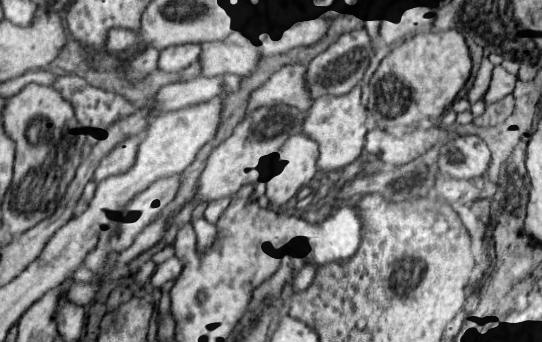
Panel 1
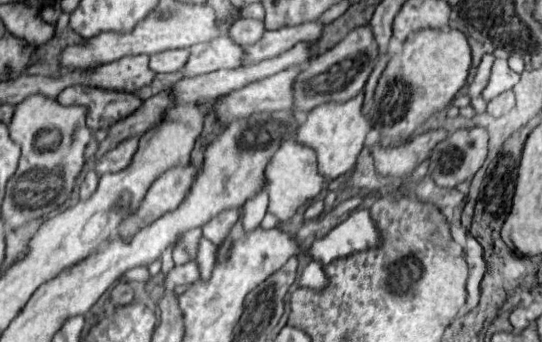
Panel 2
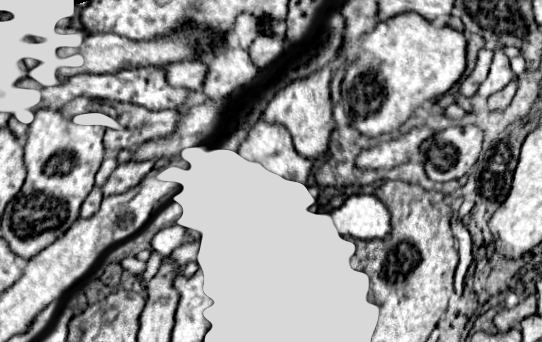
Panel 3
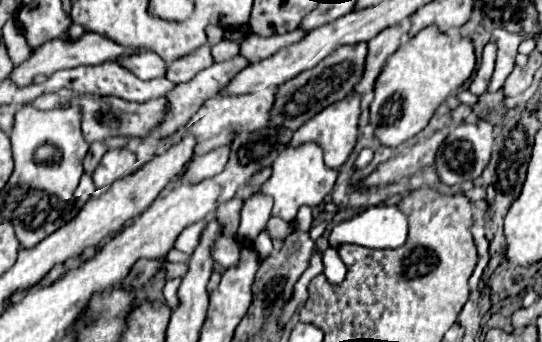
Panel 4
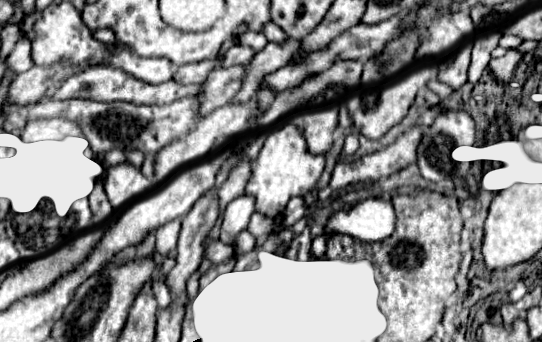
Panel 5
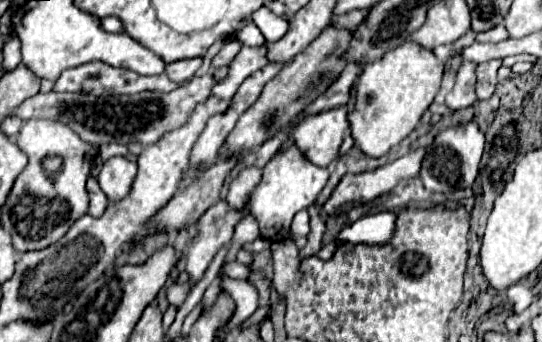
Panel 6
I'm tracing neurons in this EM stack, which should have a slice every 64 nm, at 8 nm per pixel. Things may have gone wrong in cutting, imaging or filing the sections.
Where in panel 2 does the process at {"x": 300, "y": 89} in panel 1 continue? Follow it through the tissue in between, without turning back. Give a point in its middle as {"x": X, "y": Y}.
{"x": 271, "y": 95}

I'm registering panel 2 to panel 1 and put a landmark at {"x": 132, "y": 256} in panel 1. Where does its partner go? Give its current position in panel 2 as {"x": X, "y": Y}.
{"x": 133, "y": 259}

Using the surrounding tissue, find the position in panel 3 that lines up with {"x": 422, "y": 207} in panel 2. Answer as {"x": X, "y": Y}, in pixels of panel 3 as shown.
{"x": 419, "y": 194}

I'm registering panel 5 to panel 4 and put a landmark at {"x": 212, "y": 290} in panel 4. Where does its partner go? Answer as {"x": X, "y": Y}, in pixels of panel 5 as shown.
{"x": 194, "y": 283}

